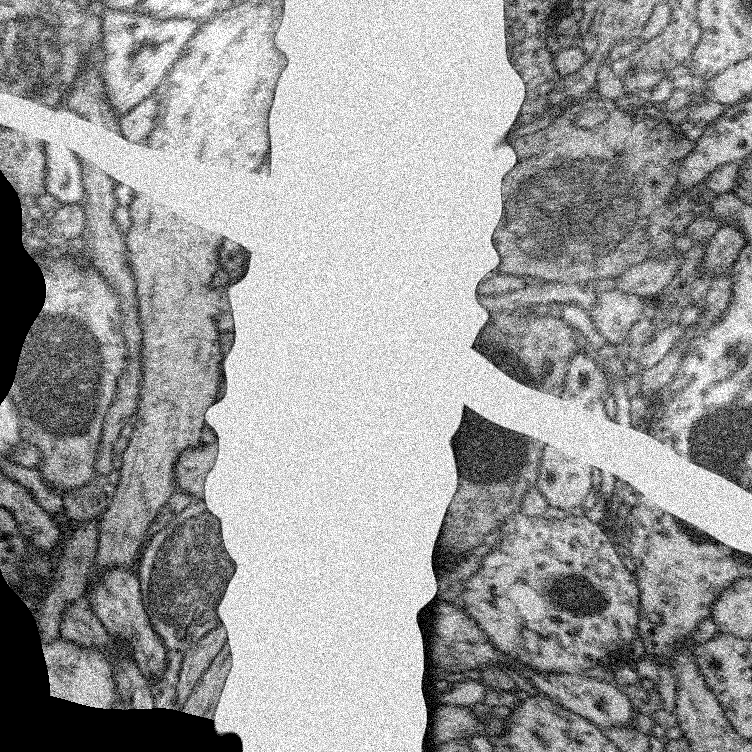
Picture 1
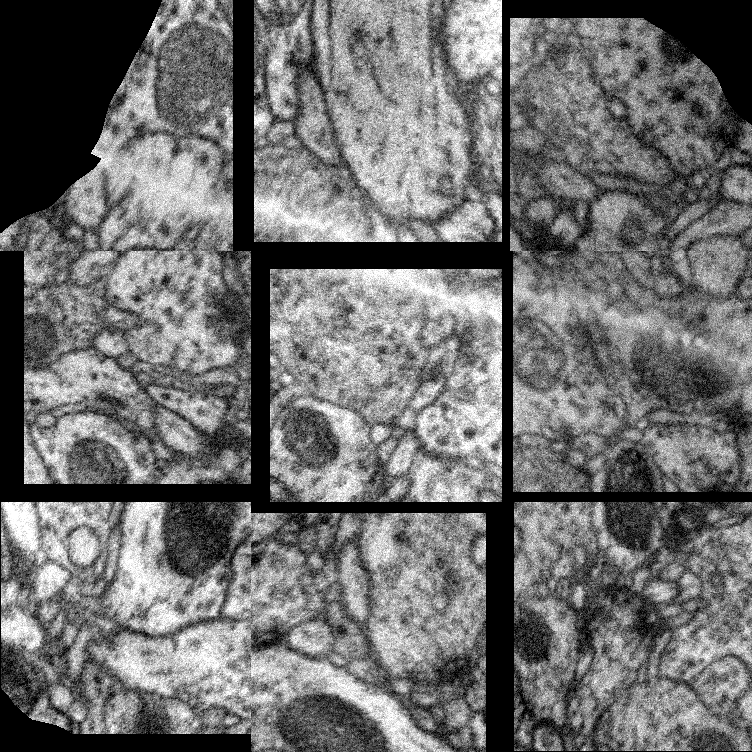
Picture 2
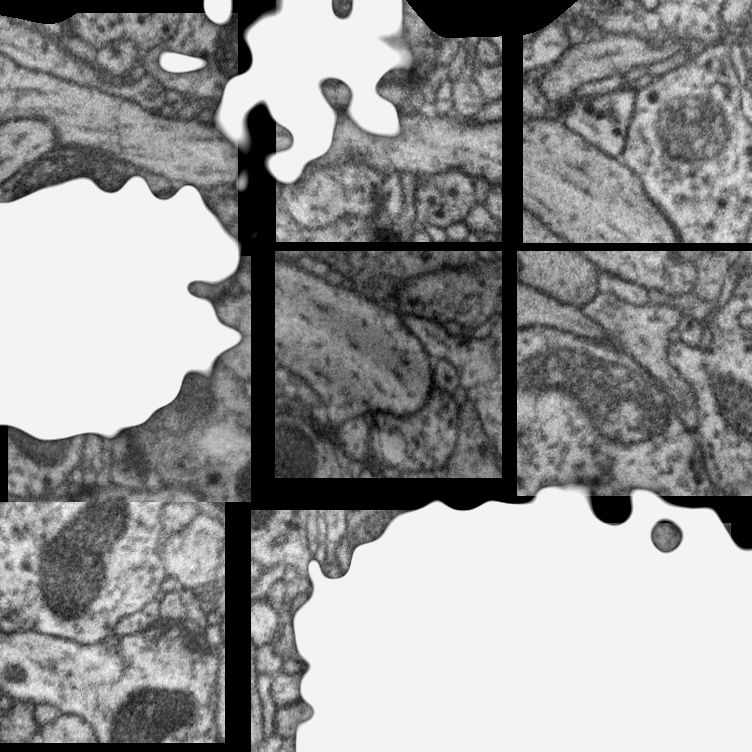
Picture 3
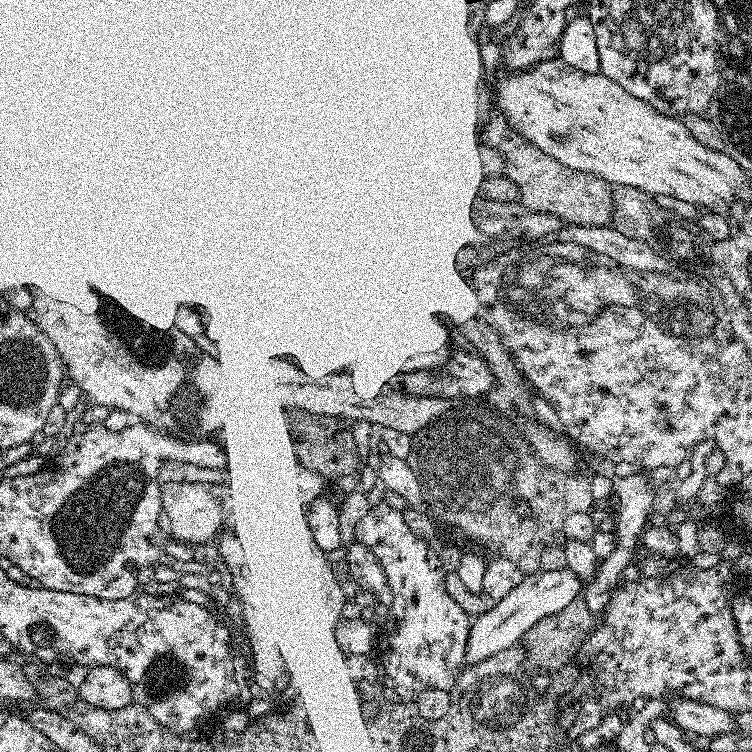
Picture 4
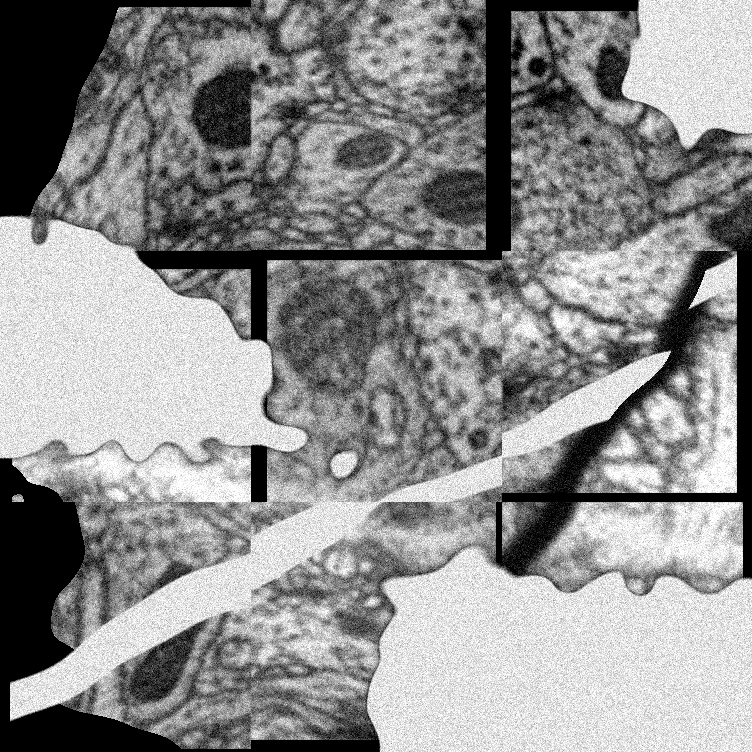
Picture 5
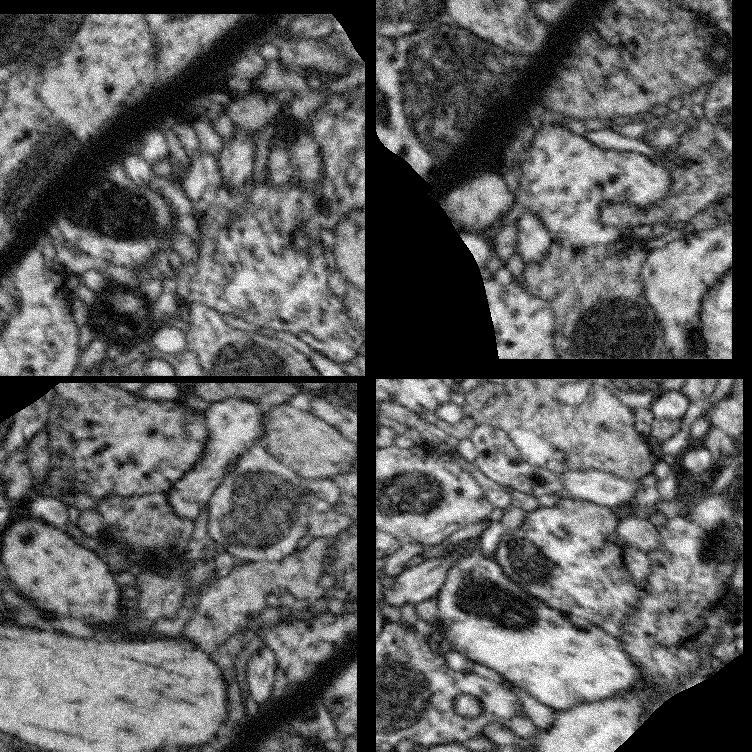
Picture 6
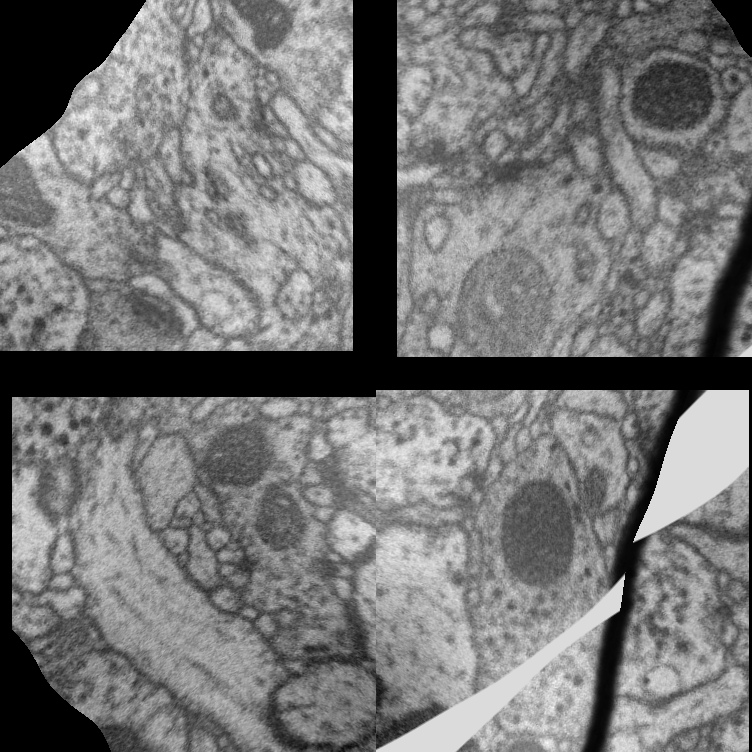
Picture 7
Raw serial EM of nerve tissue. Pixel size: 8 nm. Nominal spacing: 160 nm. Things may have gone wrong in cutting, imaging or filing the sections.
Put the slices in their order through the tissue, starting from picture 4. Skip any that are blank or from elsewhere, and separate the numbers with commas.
4, 3, 1, 7, 5, 2, 6

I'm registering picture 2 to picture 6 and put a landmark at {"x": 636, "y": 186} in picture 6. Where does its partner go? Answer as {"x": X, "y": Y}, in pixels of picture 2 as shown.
{"x": 182, "y": 328}

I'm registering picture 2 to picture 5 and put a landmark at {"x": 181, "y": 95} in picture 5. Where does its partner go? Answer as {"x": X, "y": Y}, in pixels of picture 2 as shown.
{"x": 167, "y": 584}

